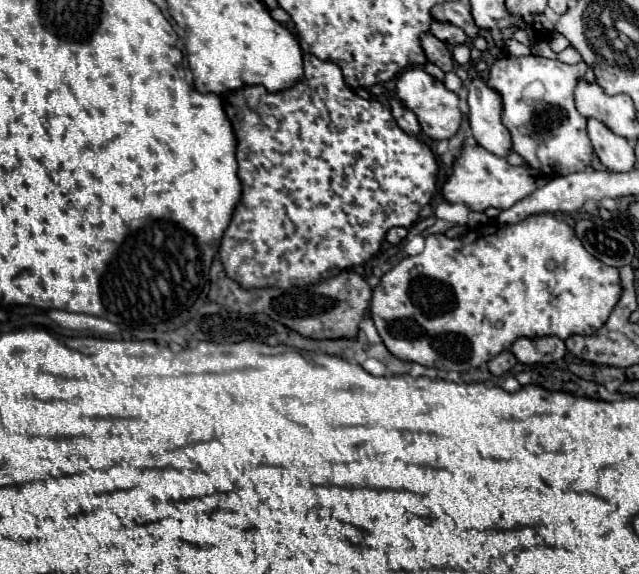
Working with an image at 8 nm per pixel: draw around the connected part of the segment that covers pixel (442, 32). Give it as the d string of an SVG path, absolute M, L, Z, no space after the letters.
M434 21L432 27L430 27L430 33L436 35L440 41L448 43L448 45L462 45L468 41L466 33L460 29L460 27L454 27L452 23L440 23L440 21Z

